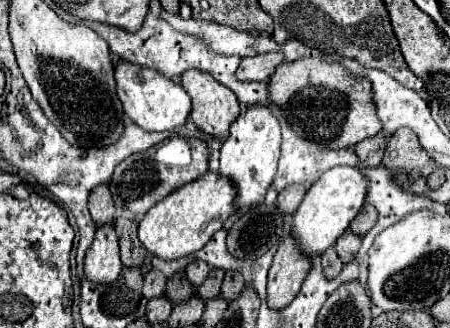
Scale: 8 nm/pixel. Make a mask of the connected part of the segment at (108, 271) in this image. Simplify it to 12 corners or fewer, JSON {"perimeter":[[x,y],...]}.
{"perimeter":[[115,222],[99,226],[85,276],[111,284],[121,274]]}

